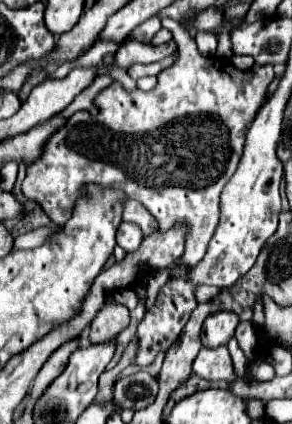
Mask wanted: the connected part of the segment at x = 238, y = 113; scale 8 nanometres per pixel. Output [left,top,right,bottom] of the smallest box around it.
[22,27,274,267]

